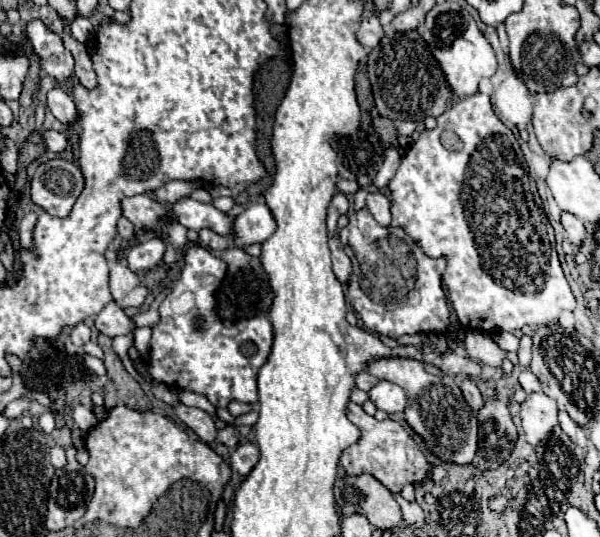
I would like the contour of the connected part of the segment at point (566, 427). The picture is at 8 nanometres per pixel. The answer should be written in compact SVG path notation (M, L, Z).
M559 411L558 422L563 431L565 431L565 433L569 435L570 439L574 441L574 439L576 439L575 431L579 429L579 426L564 411Z

